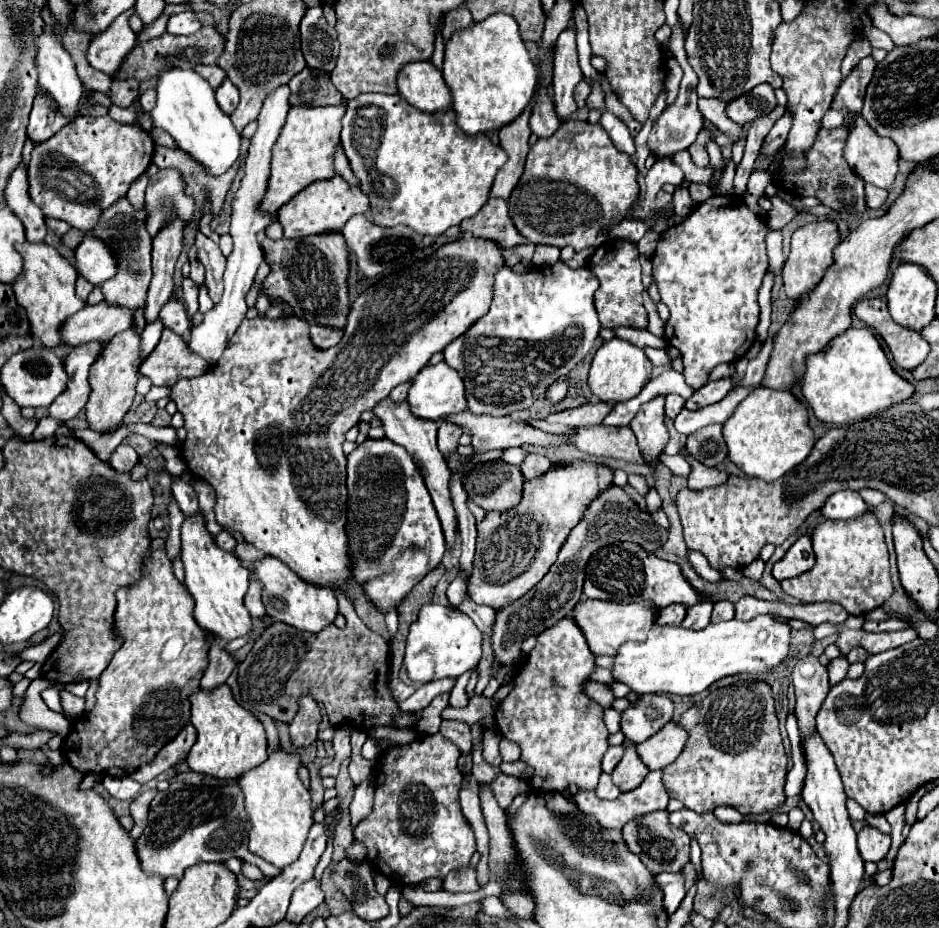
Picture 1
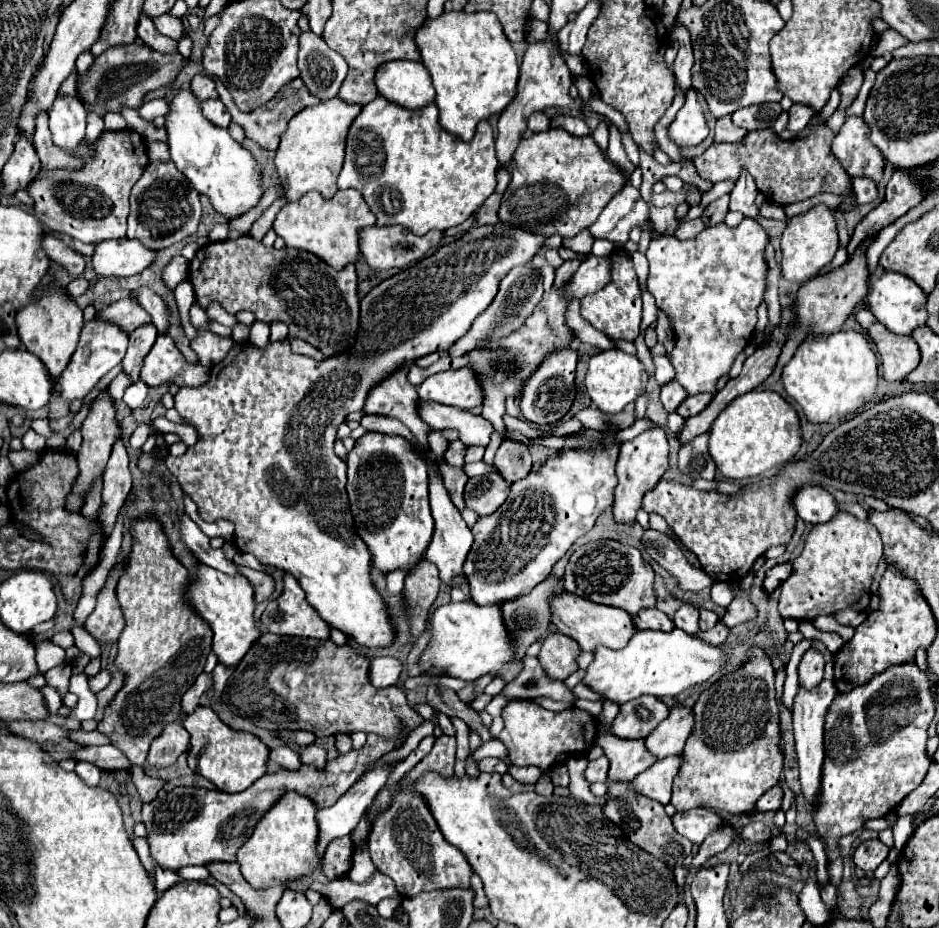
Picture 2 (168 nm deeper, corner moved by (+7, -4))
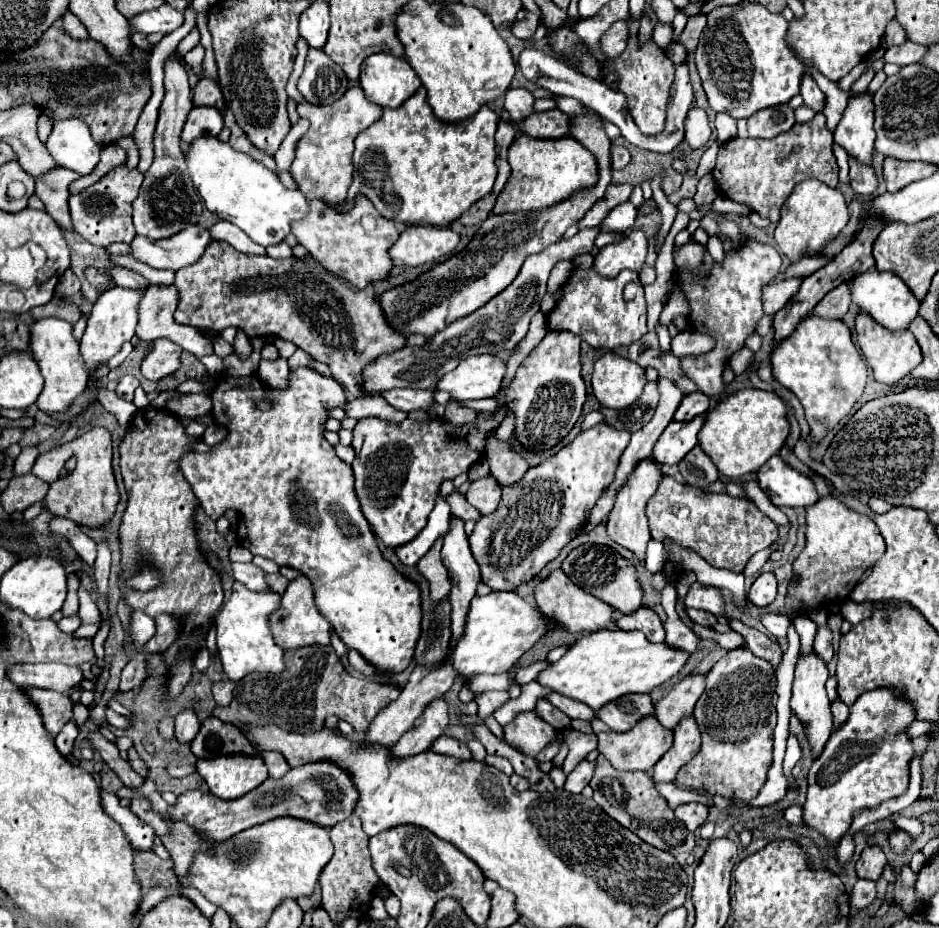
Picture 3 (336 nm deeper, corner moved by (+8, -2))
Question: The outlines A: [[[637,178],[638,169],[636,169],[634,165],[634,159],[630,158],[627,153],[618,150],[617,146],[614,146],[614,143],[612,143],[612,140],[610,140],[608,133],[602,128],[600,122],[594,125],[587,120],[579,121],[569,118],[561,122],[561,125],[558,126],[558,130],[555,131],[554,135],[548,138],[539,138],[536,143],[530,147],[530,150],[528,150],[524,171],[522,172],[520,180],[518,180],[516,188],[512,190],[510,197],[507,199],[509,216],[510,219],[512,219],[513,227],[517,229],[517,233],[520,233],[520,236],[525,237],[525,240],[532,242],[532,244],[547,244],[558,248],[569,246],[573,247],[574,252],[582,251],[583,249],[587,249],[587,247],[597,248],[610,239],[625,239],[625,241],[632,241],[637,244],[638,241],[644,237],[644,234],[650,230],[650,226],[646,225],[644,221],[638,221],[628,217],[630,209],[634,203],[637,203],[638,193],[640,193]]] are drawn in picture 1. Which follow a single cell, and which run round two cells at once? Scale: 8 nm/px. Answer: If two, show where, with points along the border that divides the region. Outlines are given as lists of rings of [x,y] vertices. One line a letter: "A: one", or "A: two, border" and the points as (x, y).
A: two, border (627, 217), (620, 222), (616, 222), (608, 230), (606, 233), (607, 239)

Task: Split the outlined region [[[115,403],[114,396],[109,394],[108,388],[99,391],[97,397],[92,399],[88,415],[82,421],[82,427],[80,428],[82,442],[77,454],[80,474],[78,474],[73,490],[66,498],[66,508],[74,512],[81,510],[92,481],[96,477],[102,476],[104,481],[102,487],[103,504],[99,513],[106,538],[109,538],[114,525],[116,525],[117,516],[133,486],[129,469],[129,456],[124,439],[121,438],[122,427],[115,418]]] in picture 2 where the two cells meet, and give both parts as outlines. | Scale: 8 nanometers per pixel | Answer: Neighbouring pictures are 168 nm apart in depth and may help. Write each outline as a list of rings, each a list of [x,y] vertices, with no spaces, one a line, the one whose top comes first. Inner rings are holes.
[[[108,388],[99,391],[97,397],[92,399],[88,415],[82,421],[82,427],[80,428],[82,442],[77,454],[80,474],[78,474],[73,490],[66,498],[66,508],[69,508],[70,511],[76,512],[81,510],[85,503],[89,486],[96,477],[103,475],[113,447],[121,440],[122,427],[115,418],[115,403],[114,396],[109,394]]]
[[[124,439],[115,444],[103,472],[102,508],[99,511],[105,537],[109,538],[117,516],[132,490],[132,475]]]

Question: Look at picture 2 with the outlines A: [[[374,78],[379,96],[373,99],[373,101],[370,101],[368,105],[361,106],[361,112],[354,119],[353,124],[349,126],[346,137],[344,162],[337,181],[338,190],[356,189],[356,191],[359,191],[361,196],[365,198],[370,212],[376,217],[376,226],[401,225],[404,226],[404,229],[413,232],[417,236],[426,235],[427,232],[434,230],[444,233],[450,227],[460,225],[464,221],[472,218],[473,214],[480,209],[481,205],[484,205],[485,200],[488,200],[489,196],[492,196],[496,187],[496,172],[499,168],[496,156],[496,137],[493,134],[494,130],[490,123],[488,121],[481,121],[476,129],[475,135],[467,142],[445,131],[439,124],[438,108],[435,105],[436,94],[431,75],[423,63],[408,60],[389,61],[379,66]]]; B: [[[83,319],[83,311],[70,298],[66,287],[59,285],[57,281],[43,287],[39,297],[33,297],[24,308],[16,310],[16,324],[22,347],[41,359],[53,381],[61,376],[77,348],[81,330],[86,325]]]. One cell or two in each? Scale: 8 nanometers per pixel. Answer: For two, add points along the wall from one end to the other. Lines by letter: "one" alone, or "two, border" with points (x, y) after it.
A: two, border (379, 96), (382, 95), (392, 102), (409, 109), (416, 109), (434, 102)
B: one

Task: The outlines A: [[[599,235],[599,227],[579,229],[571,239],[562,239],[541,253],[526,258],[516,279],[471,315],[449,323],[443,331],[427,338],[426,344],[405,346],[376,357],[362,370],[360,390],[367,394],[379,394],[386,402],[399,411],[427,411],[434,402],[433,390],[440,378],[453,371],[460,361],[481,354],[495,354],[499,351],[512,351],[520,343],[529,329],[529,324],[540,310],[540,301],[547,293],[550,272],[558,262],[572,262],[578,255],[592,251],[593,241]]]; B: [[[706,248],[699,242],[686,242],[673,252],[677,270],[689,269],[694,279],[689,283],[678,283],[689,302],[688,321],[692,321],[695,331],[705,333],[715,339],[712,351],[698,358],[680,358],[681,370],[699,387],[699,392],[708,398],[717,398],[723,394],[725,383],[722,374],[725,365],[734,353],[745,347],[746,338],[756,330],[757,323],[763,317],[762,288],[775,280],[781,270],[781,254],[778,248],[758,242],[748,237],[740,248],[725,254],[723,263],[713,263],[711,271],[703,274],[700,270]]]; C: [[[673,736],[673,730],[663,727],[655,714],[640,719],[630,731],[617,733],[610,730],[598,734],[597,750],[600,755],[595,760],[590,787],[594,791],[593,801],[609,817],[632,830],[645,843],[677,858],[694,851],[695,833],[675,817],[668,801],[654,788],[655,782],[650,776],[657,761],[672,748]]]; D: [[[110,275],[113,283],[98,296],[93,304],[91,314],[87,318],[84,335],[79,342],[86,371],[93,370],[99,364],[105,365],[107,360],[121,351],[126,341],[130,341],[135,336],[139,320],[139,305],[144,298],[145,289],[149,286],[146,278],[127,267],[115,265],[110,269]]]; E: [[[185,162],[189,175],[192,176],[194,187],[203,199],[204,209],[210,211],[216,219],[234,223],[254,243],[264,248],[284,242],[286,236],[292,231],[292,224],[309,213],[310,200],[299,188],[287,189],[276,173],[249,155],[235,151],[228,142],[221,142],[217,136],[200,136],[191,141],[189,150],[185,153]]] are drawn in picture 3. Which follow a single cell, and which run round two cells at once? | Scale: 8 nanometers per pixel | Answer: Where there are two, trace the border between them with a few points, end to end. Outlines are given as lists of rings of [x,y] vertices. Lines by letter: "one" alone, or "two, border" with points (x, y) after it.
A: two, border (432, 391), (421, 388), (395, 387), (378, 393)
B: one
C: two, border (600, 754), (618, 770), (642, 770), (649, 774)
D: two, border (112, 285), (133, 288), (142, 287), (144, 289)
E: one

